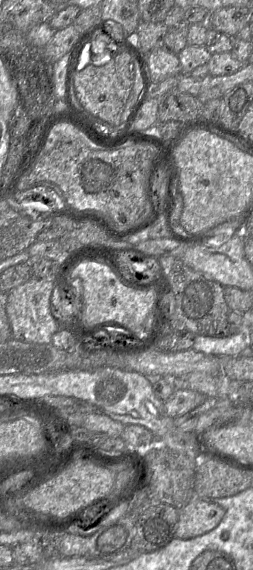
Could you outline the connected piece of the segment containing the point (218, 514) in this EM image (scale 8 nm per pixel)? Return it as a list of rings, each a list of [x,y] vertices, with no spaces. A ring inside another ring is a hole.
[[[195,496],[179,510],[174,537],[191,539],[213,530],[223,519],[225,510],[211,500]]]

